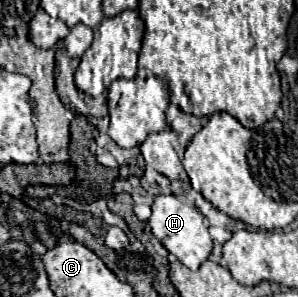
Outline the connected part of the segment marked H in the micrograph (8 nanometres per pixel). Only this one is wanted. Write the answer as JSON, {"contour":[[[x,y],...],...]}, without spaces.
{"contour":[[[174,194],[156,196],[156,200],[152,204],[152,216],[150,216],[148,224],[152,228],[152,234],[162,242],[162,246],[170,254],[174,254],[184,266],[188,266],[190,270],[198,270],[200,264],[212,252],[212,238],[208,234],[208,226],[206,226],[206,220],[204,220],[202,212],[196,206],[178,200],[178,196],[174,196]]]}

